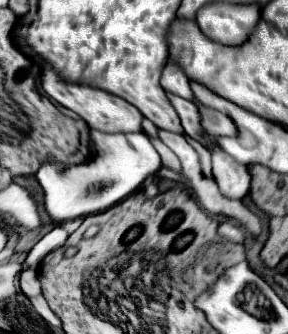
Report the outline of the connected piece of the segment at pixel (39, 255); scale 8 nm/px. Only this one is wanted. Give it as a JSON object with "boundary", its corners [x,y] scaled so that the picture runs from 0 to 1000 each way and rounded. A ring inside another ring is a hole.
{"boundary":[[[194,674],[174,698],[160,698],[160,704],[104,746],[104,757],[97,757],[97,769],[90,769],[90,793],[97,793],[97,799],[132,793],[174,751],[215,740],[229,716],[236,716],[236,692],[222,692],[208,674]]]}

